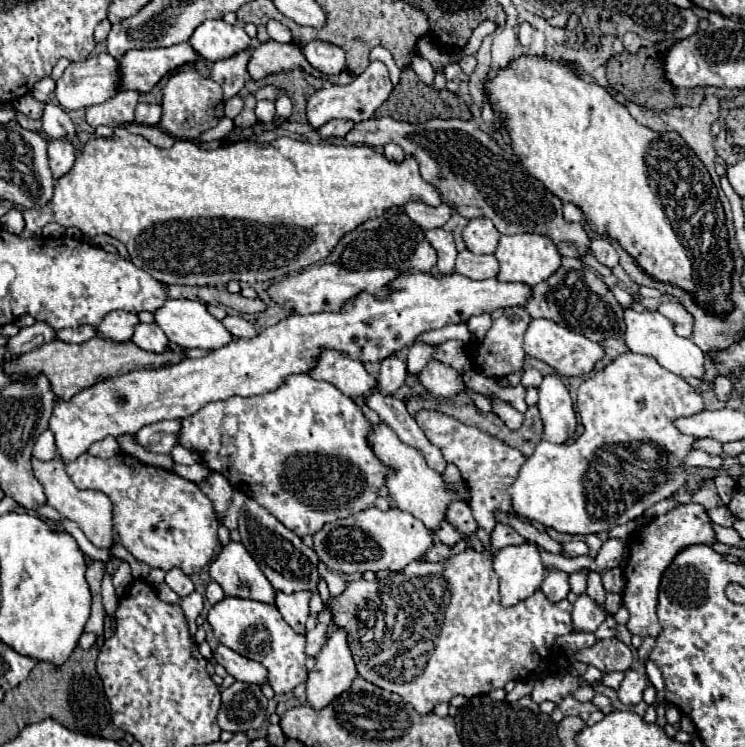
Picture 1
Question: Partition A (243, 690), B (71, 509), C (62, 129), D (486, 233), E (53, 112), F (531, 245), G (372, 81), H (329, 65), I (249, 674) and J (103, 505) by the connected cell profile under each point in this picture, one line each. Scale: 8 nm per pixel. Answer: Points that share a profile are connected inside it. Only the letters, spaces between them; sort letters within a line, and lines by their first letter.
A
B J
C E
D
F
G
H
I

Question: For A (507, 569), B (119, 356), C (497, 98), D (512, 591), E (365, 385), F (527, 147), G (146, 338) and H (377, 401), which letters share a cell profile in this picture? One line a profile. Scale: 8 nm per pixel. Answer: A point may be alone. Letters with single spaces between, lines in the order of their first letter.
A D
B
C F
E
G
H

